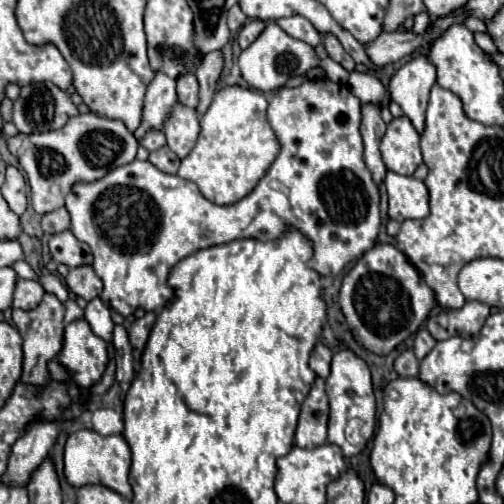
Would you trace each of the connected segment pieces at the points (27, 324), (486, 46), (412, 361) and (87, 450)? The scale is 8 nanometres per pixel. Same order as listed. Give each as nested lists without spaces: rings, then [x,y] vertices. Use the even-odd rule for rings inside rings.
[[[44,293],[44,299],[36,309],[13,309],[12,321],[16,329],[20,331],[24,339],[24,371],[22,381],[32,385],[44,385],[50,381],[46,363],[48,359],[54,359],[62,349],[62,337],[64,337],[64,305],[58,301],[56,295]]]
[[[474,33],[474,41],[476,41],[476,45],[480,47],[480,49],[484,49],[484,51],[488,51],[488,53],[496,53],[498,49],[494,47],[494,43],[492,43],[492,39],[490,39],[490,35],[488,33]]]
[[[402,351],[394,361],[394,369],[400,377],[416,377],[418,367],[420,367],[420,361],[412,351]]]
[[[78,429],[66,439],[64,477],[72,487],[80,489],[80,487],[90,485],[90,483],[102,483],[102,485],[114,489],[116,493],[132,499],[128,471],[130,471],[130,447],[122,435],[102,437],[92,429]]]

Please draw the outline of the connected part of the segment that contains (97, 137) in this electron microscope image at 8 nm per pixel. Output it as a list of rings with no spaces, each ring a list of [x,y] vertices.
[[[84,113],[72,117],[62,129],[8,137],[8,149],[18,159],[28,175],[32,189],[32,207],[44,215],[64,207],[64,197],[74,183],[92,183],[102,179],[110,169],[126,165],[136,159],[138,141],[118,119],[106,119],[96,113]]]

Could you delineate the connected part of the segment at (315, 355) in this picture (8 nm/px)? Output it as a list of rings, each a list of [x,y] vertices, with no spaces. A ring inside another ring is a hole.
[[[316,343],[316,347],[310,353],[310,369],[318,377],[326,379],[328,377],[328,371],[330,371],[330,361],[332,361],[332,351],[326,345]]]

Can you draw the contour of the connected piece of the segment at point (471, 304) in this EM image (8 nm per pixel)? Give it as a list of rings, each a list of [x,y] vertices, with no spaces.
[[[466,301],[460,309],[442,309],[436,315],[426,319],[426,329],[436,341],[450,339],[454,335],[472,337],[480,331],[486,317],[490,315],[490,307],[480,301]]]

